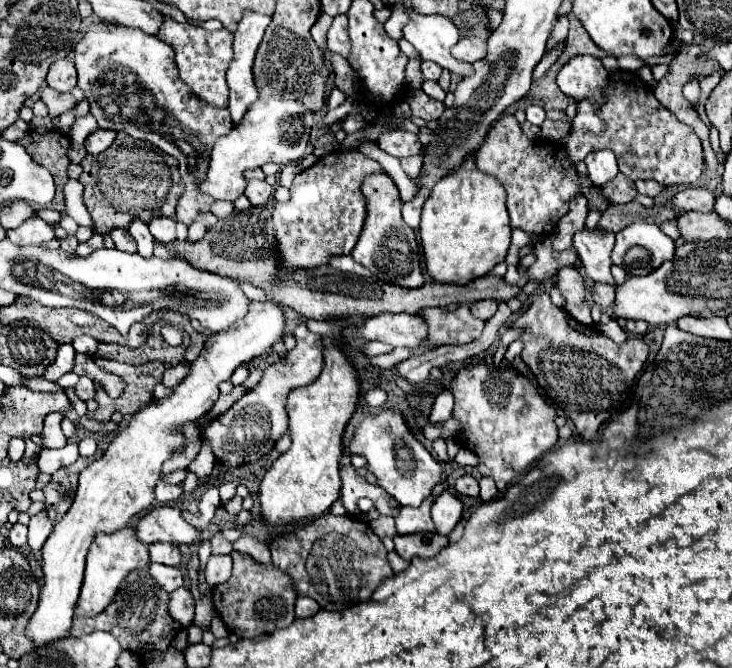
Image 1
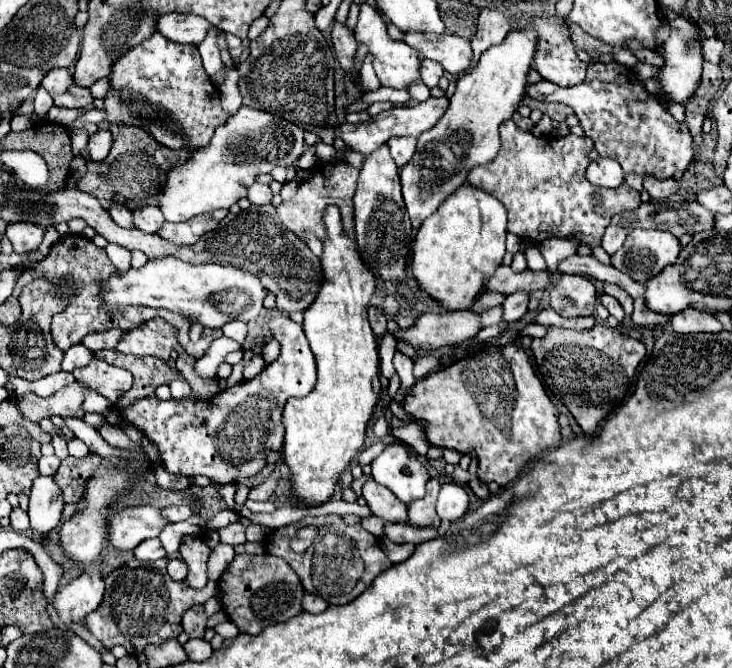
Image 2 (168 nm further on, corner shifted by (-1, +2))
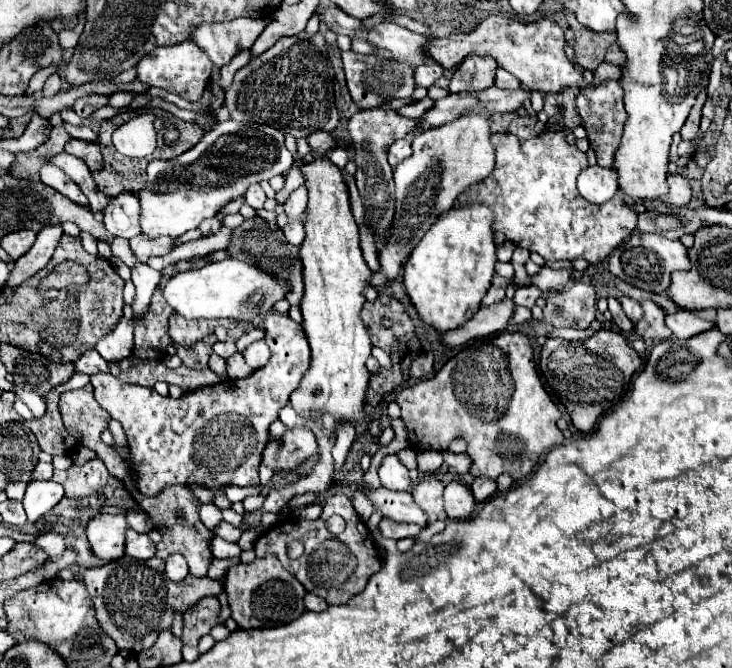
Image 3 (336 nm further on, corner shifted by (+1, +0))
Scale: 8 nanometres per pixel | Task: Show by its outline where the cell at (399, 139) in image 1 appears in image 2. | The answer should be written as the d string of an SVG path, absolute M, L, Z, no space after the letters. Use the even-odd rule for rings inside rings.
M396 137L388 141L388 147L390 147L392 159L396 161L396 165L404 167L416 153L416 139L414 137Z

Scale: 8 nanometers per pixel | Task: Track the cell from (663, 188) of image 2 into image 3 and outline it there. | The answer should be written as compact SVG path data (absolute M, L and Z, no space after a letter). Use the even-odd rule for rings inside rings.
M674 173L674 175L668 175L668 185L670 185L670 193L664 199L674 207L688 205L690 197L692 197L692 189L690 189L688 181L680 173Z

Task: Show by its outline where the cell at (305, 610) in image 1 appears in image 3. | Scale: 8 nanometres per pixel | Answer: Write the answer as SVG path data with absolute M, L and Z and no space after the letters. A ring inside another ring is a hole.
M308 593L304 597L304 603L306 603L306 609L308 611L326 611L326 607L328 607L328 603L322 597L314 595L314 593Z

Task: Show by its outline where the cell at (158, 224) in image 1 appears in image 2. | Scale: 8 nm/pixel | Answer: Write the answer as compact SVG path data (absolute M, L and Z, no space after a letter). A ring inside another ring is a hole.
M140 207L134 211L134 223L138 229L146 231L146 233L158 233L164 225L164 215L160 215L160 209L158 207Z

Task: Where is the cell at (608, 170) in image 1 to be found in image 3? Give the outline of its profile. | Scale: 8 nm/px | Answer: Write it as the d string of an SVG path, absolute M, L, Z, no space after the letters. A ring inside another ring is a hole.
M592 165L578 175L578 191L590 203L606 203L618 193L616 173L606 167Z

